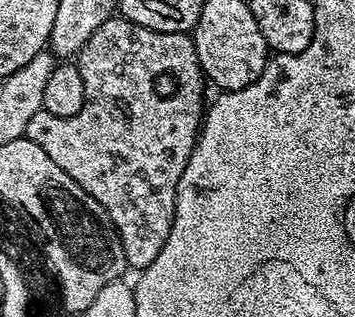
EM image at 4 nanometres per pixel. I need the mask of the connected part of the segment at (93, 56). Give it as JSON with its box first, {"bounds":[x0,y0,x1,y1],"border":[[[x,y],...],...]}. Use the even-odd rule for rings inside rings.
{"bounds":[24,16,208,272],"border":[[[111,16],[108,20],[104,20],[104,24],[100,24],[100,28],[96,28],[96,32],[92,32],[92,36],[88,36],[88,44],[84,44],[84,48],[76,55],[76,65],[80,77],[84,80],[84,108],[80,108],[80,112],[76,112],[76,116],[67,118],[52,116],[48,111],[42,109],[40,112],[36,112],[36,116],[32,116],[32,120],[28,120],[28,128],[24,137],[32,140],[32,144],[40,144],[40,148],[44,148],[45,154],[58,167],[64,168],[64,172],[68,172],[68,176],[72,176],[72,180],[76,180],[76,184],[80,184],[80,188],[84,188],[84,192],[88,192],[88,196],[95,198],[106,209],[114,225],[114,231],[120,236],[120,244],[124,248],[127,267],[134,269],[135,266],[135,271],[141,272],[152,264],[152,260],[156,260],[156,256],[160,256],[160,248],[164,248],[164,244],[172,232],[174,209],[176,208],[176,188],[180,184],[180,176],[184,176],[184,168],[188,168],[188,160],[194,152],[194,146],[198,143],[198,132],[202,128],[204,117],[202,97],[206,94],[208,79],[200,68],[200,60],[196,56],[196,44],[190,34],[156,32],[152,28],[132,24],[132,20],[121,16]],[[161,78],[174,78],[175,86],[171,94],[162,95],[158,91],[158,81]]]}

